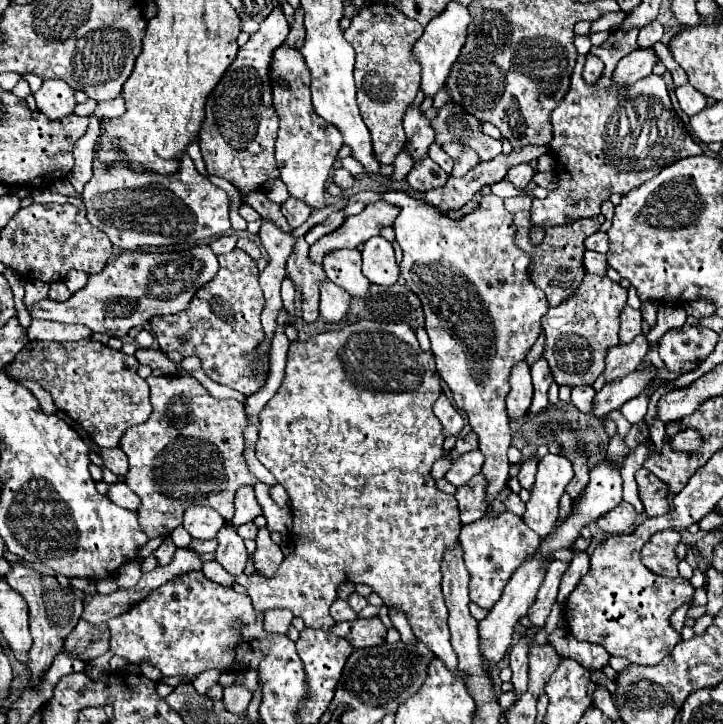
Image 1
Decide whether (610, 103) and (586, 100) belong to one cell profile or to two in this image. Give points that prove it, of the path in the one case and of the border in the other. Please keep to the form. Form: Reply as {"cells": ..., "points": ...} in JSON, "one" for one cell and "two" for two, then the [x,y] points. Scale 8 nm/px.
{"cells":"one","points":[[603,101]]}

